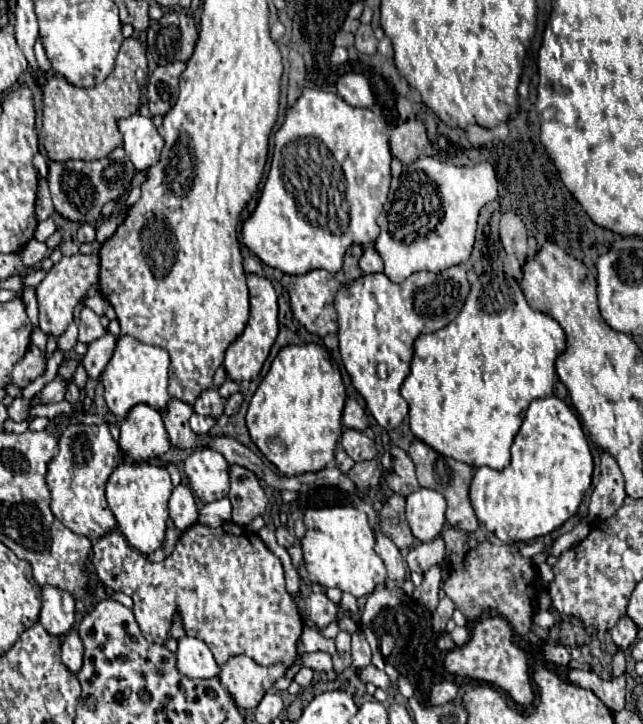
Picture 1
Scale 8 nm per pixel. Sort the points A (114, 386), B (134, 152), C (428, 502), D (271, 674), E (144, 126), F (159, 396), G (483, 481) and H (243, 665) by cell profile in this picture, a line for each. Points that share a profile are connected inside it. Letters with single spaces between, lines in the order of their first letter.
A F
B E
C
D H
G

